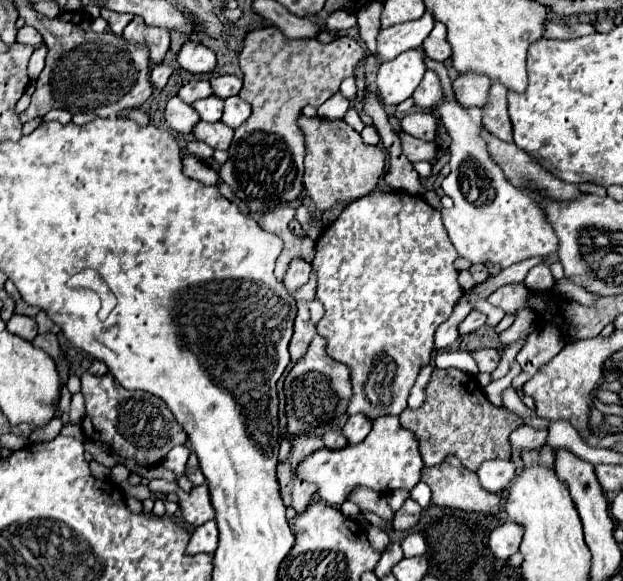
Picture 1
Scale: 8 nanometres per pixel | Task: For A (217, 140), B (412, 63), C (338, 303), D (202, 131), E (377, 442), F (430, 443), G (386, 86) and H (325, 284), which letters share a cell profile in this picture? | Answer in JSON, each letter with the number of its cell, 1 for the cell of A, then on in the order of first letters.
{"A":1,"B":2,"C":3,"D":1,"E":4,"F":5,"G":2,"H":3}

